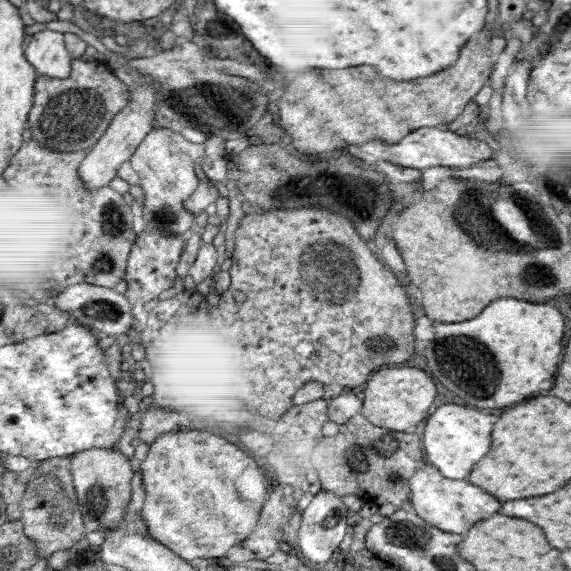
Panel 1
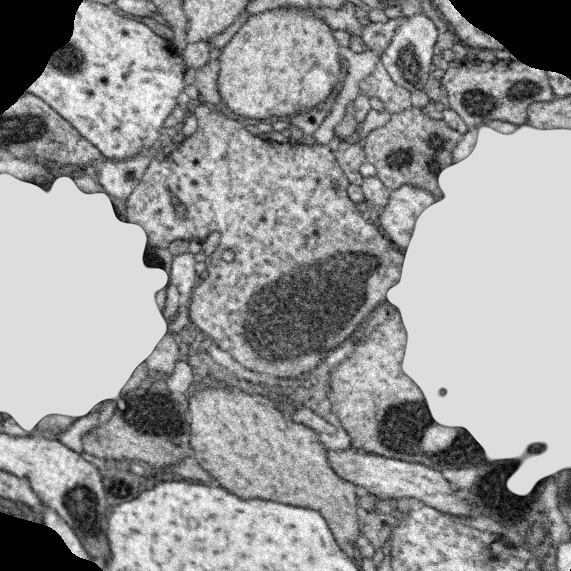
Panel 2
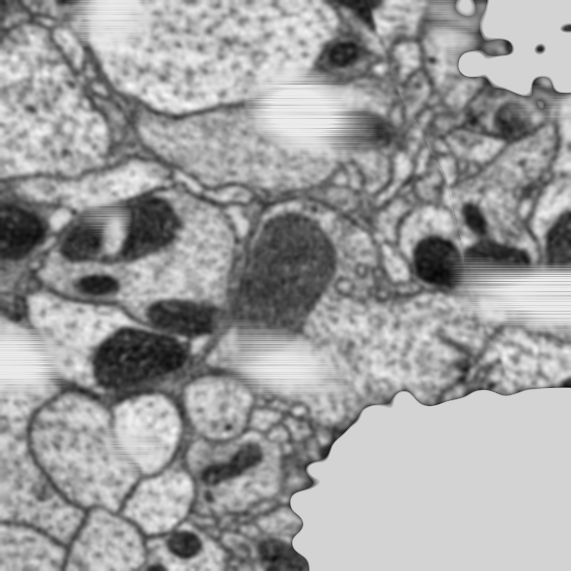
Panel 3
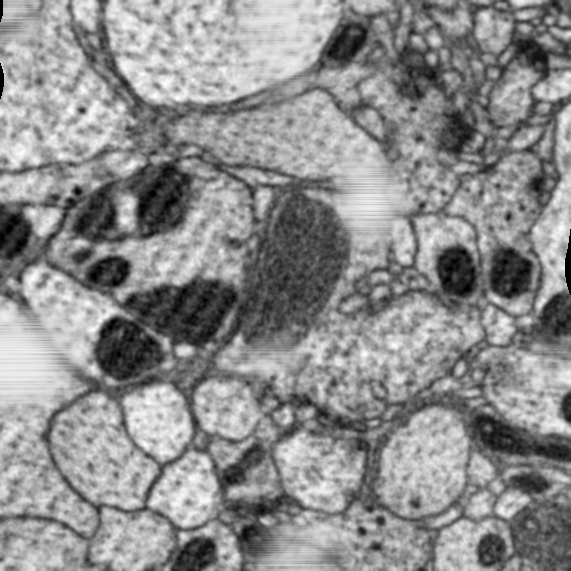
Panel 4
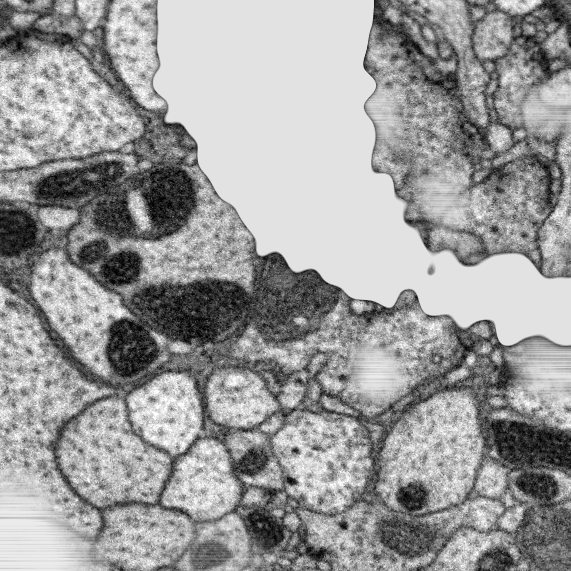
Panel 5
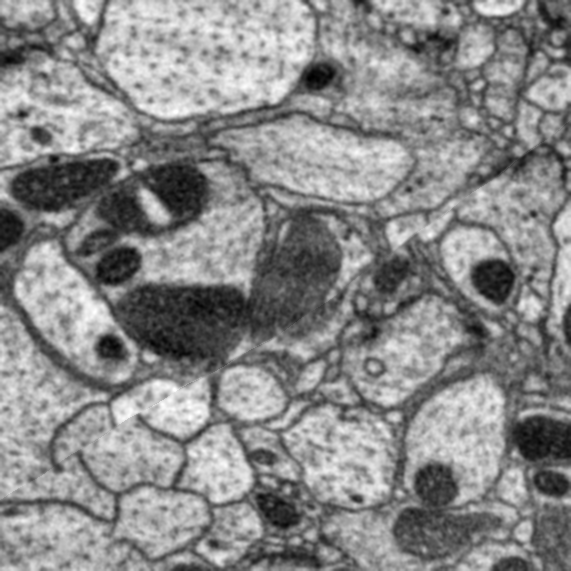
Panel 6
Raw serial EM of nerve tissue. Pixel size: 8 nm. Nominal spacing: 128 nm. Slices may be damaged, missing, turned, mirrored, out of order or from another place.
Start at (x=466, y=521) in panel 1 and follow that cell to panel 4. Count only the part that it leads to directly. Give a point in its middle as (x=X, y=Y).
(x=189, y=494)

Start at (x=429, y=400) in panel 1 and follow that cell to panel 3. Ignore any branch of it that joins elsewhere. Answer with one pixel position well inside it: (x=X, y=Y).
(x=221, y=407)

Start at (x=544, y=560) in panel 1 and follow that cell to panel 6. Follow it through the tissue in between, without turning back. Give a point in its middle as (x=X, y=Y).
(x=157, y=521)

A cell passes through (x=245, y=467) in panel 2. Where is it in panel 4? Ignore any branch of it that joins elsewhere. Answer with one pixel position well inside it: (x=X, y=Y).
(x=307, y=137)

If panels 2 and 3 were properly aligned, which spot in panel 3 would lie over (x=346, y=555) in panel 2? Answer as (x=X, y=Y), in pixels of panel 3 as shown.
(x=114, y=80)

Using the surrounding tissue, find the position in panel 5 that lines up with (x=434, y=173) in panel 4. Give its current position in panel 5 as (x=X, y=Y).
(x=433, y=177)

